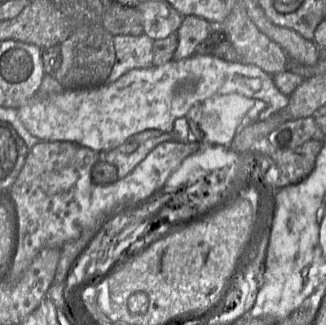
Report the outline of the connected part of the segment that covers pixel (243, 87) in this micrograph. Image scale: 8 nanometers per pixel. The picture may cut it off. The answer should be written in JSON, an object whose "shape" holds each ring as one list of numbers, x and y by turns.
{"shape":[[195,53,182,60,172,59,163,65,132,69,116,81,101,86,65,89,56,94,37,93,17,111,25,128,41,141,67,141,104,153,116,149,130,136,148,129,171,133,175,120,186,116,192,107,208,98,230,93,239,93,241,96,263,101,265,108,259,112,258,121,270,118,289,103,289,96,278,90,272,75,257,66,244,62,225,61,215,55]]}

